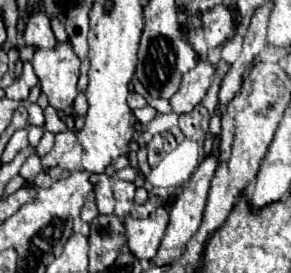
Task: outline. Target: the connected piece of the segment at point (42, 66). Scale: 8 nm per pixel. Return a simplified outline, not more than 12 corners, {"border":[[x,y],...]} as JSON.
{"border":[[71,43],[37,49],[31,63],[49,105],[69,109],[81,67]]}

